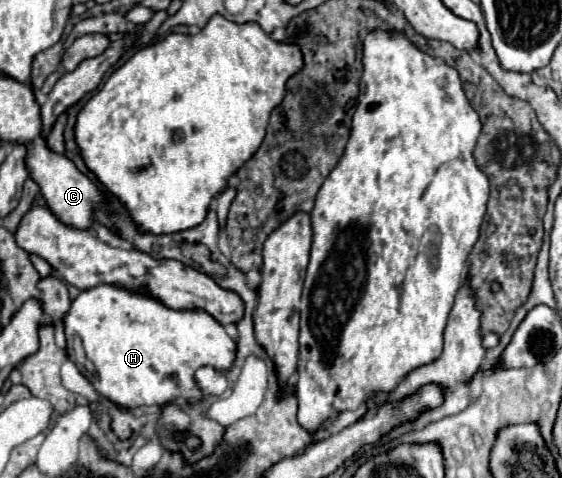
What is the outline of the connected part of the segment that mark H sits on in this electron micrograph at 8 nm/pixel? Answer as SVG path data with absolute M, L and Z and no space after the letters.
M99 285L81 291L65 313L63 327L69 359L75 363L73 333L77 333L83 341L85 357L95 367L95 373L91 373L77 363L81 373L93 383L99 395L115 405L127 405L129 409L165 405L179 397L199 401L201 391L197 391L193 381L195 369L211 365L219 371L227 371L235 361L235 341L209 313L201 309L173 311L151 297L135 295L115 285Z

